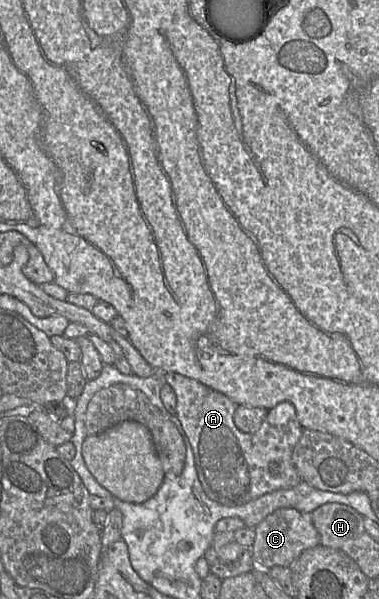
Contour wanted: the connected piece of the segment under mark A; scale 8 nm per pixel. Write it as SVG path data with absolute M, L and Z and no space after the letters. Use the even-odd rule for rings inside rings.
M166 372L163 378L175 392L176 415L191 444L198 478L209 499L223 506L237 507L264 494L294 488L302 481L291 456L303 428L290 402L281 402L268 410L257 431L244 433L234 423L237 405L223 393L179 373ZM271 462L280 465L278 476L270 474Z

